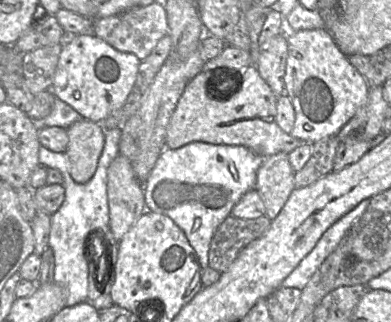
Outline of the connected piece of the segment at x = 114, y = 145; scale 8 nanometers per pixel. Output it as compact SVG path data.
M121 128L104 129L104 146L92 178L84 184L76 183L69 173L69 161L65 153L50 151L40 145L40 165L57 169L63 177L65 198L60 208L50 216L48 246L54 255L54 282L65 290L65 306L86 302L88 295L88 264L97 261L100 243L104 245L103 229L108 228L109 207L107 198L107 169L119 154Z

